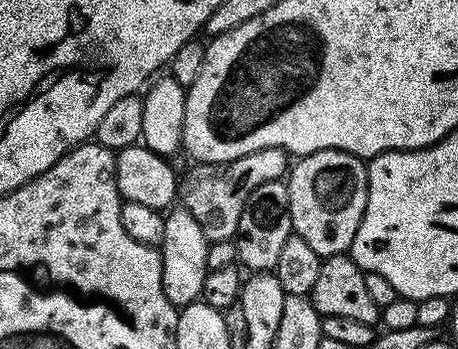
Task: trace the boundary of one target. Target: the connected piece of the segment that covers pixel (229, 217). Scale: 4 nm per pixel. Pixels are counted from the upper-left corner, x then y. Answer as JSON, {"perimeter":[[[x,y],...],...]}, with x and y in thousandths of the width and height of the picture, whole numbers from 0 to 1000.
{"perimeter":[[[574,427],[546,444],[528,444],[515,461],[485,473],[448,473],[428,467],[410,499],[389,519],[389,576],[441,650],[456,696],[504,691],[513,682],[520,628],[537,593],[537,570],[576,519],[614,516],[631,493],[633,450],[616,427]]]}

